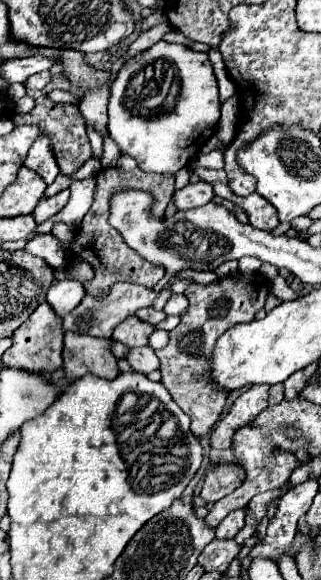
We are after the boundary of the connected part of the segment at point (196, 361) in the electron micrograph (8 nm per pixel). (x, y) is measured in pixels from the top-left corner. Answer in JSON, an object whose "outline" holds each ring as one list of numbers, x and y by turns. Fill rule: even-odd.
{"outline":[[242,274,218,278,212,284,196,284,192,282,184,296,188,298,188,308,180,316,180,324,170,332,170,340,166,348,156,350,156,356,160,358,160,372,162,372,162,384,172,394,174,402,190,416,190,430,194,436,202,436,210,432,210,428,216,424,216,420,222,414,222,408,226,404,228,392,220,390,218,386,212,386,208,382,208,360,212,354,212,348,216,340,234,324,250,322,254,320,256,312,264,306,266,296,270,294,268,280,260,276,260,286]]}

